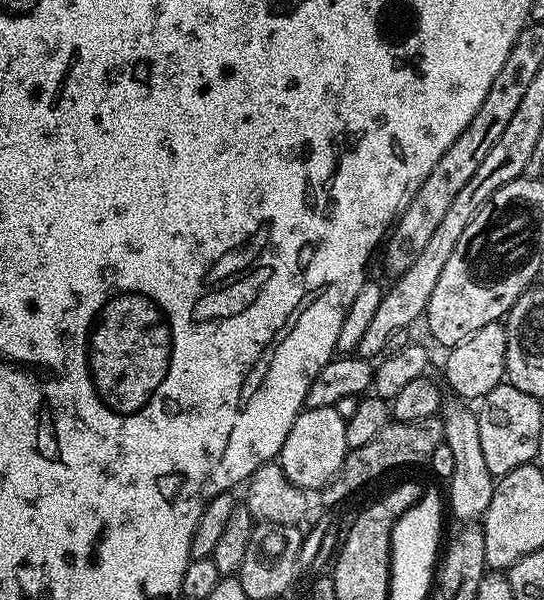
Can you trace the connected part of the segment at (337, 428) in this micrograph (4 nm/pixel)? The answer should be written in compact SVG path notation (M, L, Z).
M309 408L294 418L286 442L278 457L280 468L294 482L294 486L305 490L323 490L338 474L342 462L348 457L350 449L346 442L346 421L339 416L336 408Z

